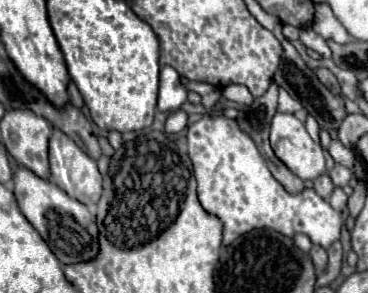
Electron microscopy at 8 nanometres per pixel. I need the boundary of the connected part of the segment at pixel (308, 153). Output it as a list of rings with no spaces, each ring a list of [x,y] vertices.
[[[278,112],[270,126],[274,154],[302,180],[314,180],[326,172],[324,154],[294,114]]]

